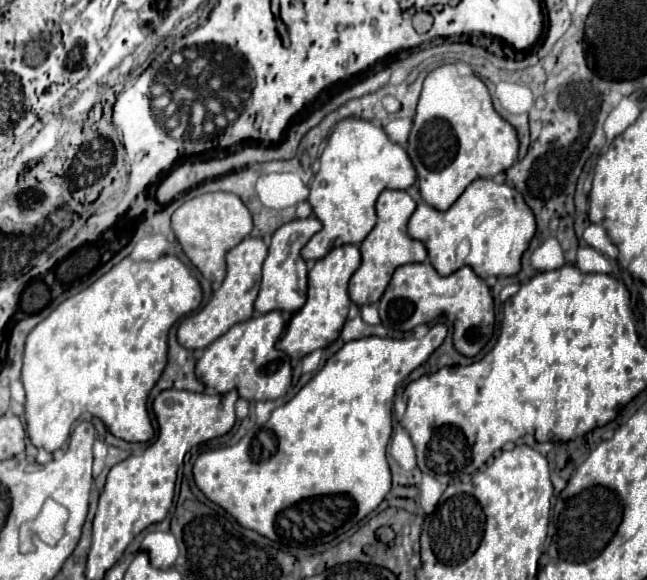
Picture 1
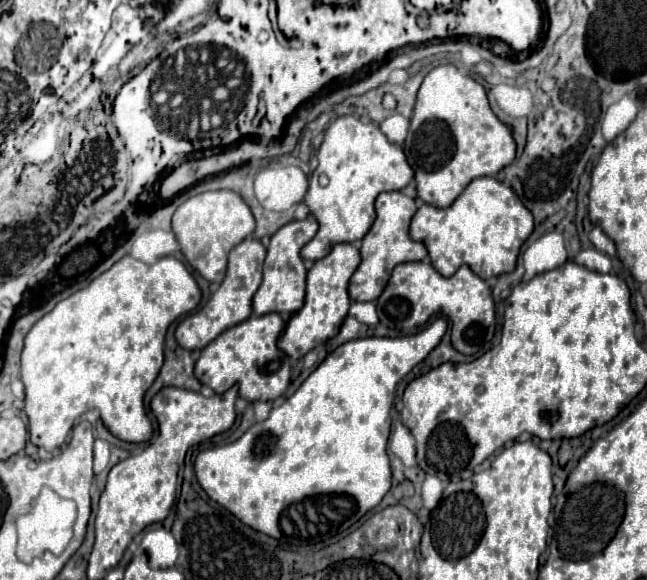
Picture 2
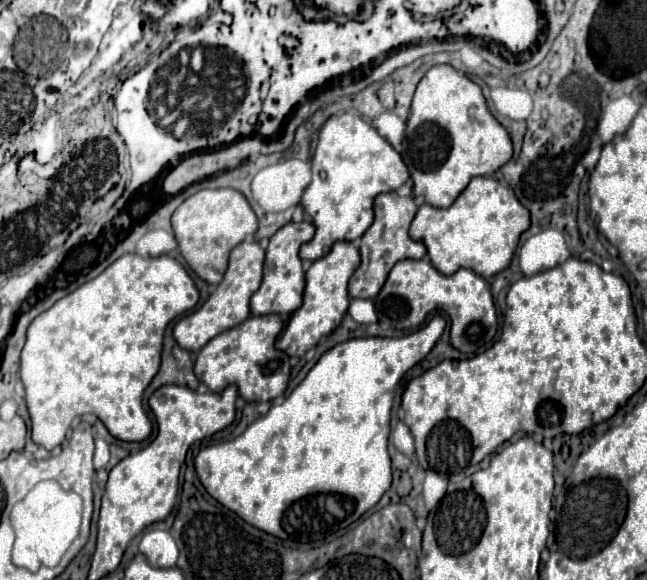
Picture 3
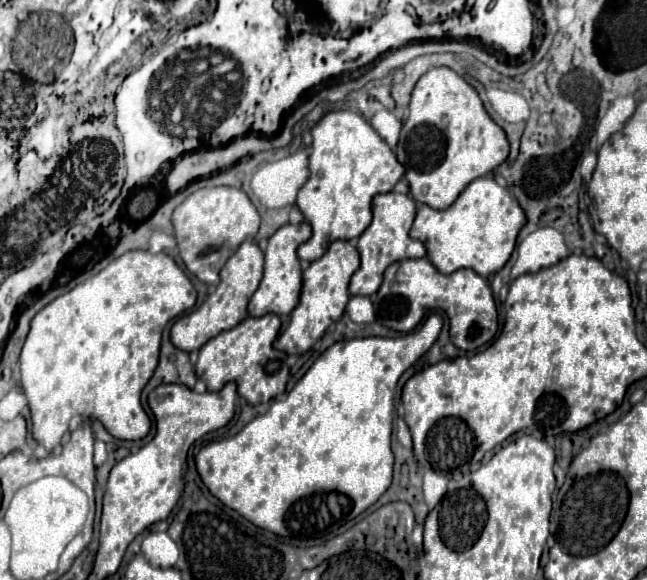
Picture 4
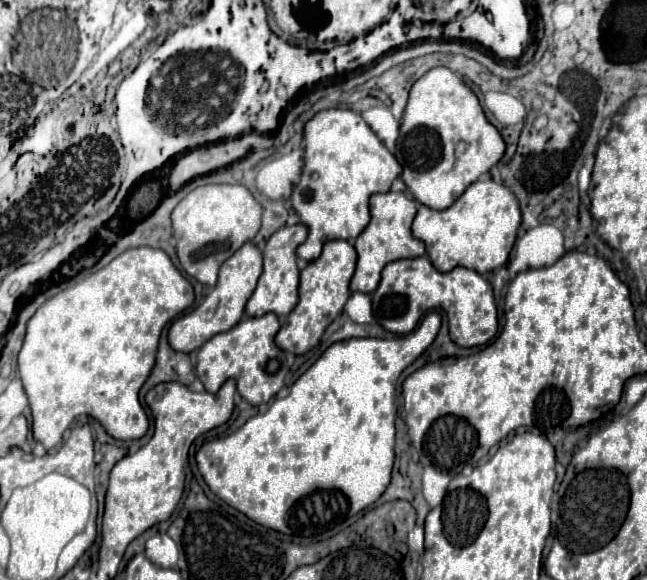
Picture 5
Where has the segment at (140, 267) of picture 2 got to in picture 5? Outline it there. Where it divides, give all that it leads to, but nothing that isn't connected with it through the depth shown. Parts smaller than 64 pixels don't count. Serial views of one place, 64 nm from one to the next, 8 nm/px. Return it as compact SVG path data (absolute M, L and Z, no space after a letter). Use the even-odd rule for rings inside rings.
M152 246L128 248L76 286L48 298L28 320L26 338L18 354L20 380L32 408L34 440L44 444L46 450L56 448L70 422L80 414L96 418L112 438L142 438L148 430L148 416L138 402L138 392L154 366L160 332L192 302L192 284L174 268L164 250Z

